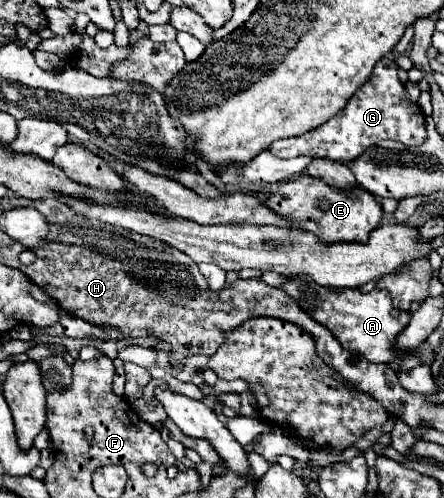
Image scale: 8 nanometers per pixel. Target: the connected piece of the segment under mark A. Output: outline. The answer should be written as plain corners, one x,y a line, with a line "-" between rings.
286,277
282,291
286,291
298,305
310,313
318,323
332,331
342,347
362,353
370,363
392,363
398,355
392,351
396,335
408,325
410,313
404,313
404,321
392,315
392,297
382,289
372,289
362,293
360,289
330,289
318,285
310,277

